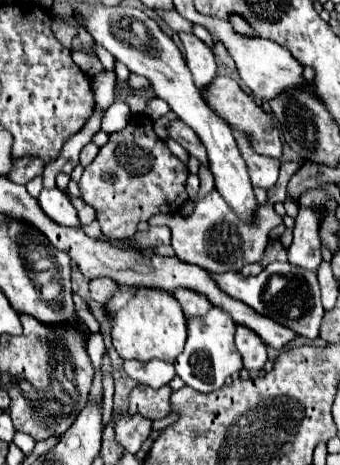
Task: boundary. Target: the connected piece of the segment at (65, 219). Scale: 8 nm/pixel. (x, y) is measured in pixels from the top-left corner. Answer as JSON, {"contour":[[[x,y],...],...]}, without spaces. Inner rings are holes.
{"contour":[[[58,187],[54,189],[42,189],[38,203],[42,207],[42,211],[54,219],[60,225],[68,225],[68,227],[78,227],[78,213],[74,209],[74,205],[70,203],[68,195],[64,191],[60,191]]]}

